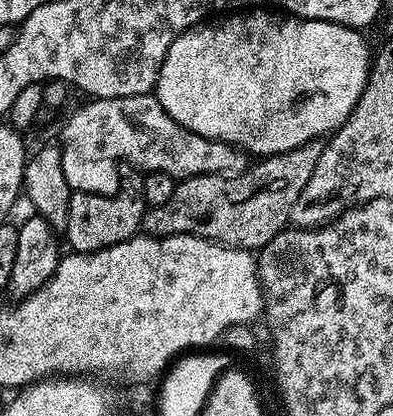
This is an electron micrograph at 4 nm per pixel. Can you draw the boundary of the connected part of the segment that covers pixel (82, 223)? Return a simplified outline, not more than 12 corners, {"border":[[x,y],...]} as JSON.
{"border":[[120,170],[113,195],[71,193],[69,249],[91,254],[135,237],[143,175]]}

